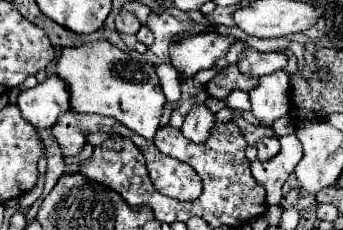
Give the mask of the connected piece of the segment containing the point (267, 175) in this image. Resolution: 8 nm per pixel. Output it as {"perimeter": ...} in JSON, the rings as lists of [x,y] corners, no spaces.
{"perimeter":[[[290,134],[282,136],[282,150],[266,160],[266,162],[252,162],[250,165],[251,173],[257,184],[264,186],[266,190],[266,204],[268,206],[280,206],[282,200],[282,186],[288,180],[288,176],[294,172],[296,164],[300,162],[302,148],[300,140]]]}

